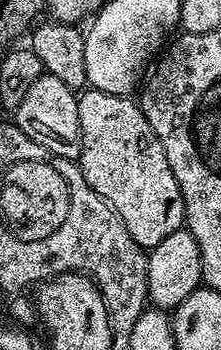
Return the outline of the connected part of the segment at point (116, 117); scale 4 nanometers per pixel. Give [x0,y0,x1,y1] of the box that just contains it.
[78,88,186,251]

